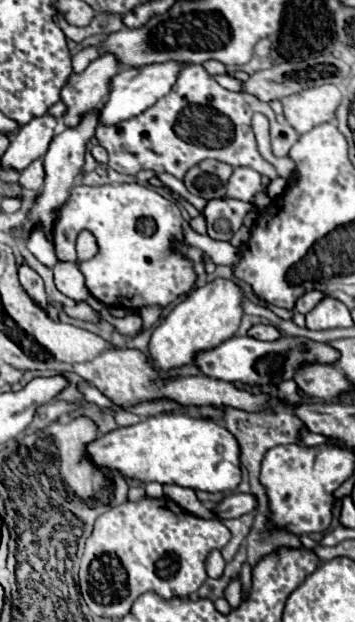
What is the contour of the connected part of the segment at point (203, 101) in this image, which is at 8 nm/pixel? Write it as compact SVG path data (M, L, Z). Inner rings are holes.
M185 66L179 74L177 74L177 82L173 84L171 92L167 96L163 96L161 100L157 100L157 104L153 104L151 108L147 108L145 112L141 112L139 116L125 120L117 126L97 126L95 130L95 138L99 140L99 144L109 152L109 166L115 172L121 174L137 174L139 170L155 170L155 172L167 172L171 176L175 176L177 180L183 180L185 172L189 168L193 168L195 164L199 164L205 158L215 158L221 162L227 162L231 166L249 166L255 168L261 176L267 176L269 180L277 178L277 172L273 168L273 164L269 164L257 150L257 140L251 128L251 118L255 112L261 112L267 116L269 120L269 134L271 134L271 150L273 154L279 156L287 156L291 146L299 140L299 134L289 126L289 124L277 124L273 110L269 108L269 104L257 100L255 96L249 96L245 92L229 92L225 88L221 88L215 78L211 74L207 74L207 70L203 66Z

